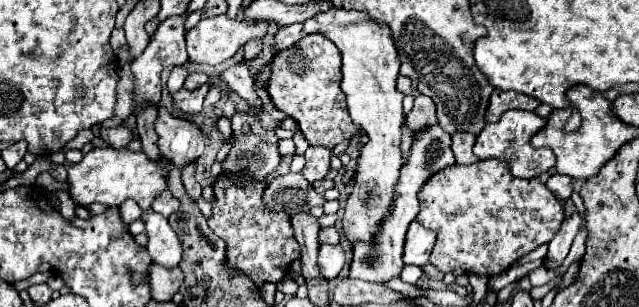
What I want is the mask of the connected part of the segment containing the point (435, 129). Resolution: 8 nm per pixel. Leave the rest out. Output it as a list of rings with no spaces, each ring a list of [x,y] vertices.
[[[431,126],[431,128],[417,134],[417,138],[411,146],[411,156],[403,164],[399,182],[395,186],[391,216],[383,222],[381,232],[375,236],[375,240],[371,244],[361,244],[359,242],[353,248],[353,262],[351,262],[351,268],[349,268],[351,278],[359,278],[359,280],[367,280],[367,282],[385,282],[385,280],[391,280],[393,276],[399,276],[399,272],[403,268],[401,254],[403,254],[405,232],[419,212],[417,192],[427,182],[427,178],[431,174],[435,174],[435,172],[439,172],[439,170],[443,170],[451,164],[455,164],[455,156],[451,152],[451,136],[447,132],[443,132],[441,126]]]

